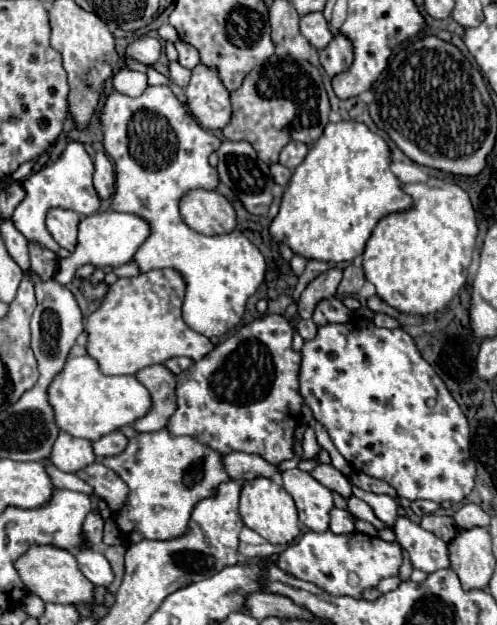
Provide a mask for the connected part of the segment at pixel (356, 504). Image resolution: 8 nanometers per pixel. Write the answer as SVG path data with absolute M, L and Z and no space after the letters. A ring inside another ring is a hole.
M350 496L350 498L346 498L346 504L348 504L348 510L350 510L356 518L368 520L376 530L382 530L382 528L384 528L384 524L380 524L380 520L376 520L372 508L370 508L364 500L360 500L360 498L356 498L356 496Z

